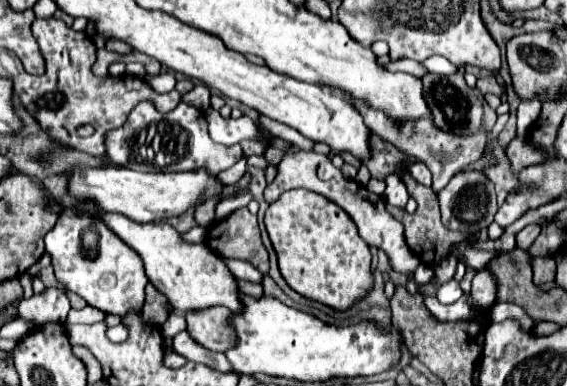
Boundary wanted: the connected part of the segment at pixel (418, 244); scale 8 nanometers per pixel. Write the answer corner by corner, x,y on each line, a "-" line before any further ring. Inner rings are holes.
406,168
401,169
401,178
406,184
410,196
416,200
417,209
413,215
409,215
409,213
403,211
403,209
397,209
397,207
387,205
387,211
405,227
405,239
407,239
407,245
411,247
411,251
413,251
425,265
435,267
437,263
441,263
441,261
447,257
447,251
449,251
451,245
469,239
469,235
467,235
467,233
459,233
459,231
449,231
449,229
441,223
437,195
435,195
431,187
425,187
415,182
405,169

